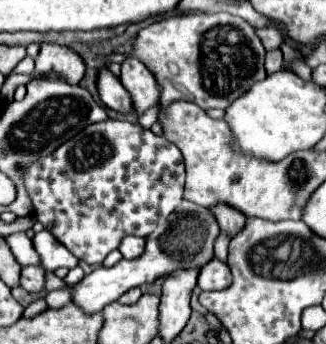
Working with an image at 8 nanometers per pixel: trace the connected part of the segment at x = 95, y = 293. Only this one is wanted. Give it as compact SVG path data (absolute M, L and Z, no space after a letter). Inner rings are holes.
M187 204L187 206L179 208L177 212L173 212L165 222L161 222L147 236L145 254L141 254L139 258L135 258L135 260L125 260L123 258L113 268L101 266L101 268L93 270L89 276L85 276L81 282L77 282L73 286L65 284L65 280L57 278L53 272L47 272L45 288L47 290L69 288L73 304L77 304L85 314L95 314L95 312L101 312L107 304L115 302L121 294L125 294L127 290L131 290L135 286L155 282L157 278L161 278L165 274L171 274L173 270L179 270L179 268L207 264L213 258L213 242L215 242L217 234L219 234L219 224L209 214L209 210L203 208L203 206L197 206L197 204Z

